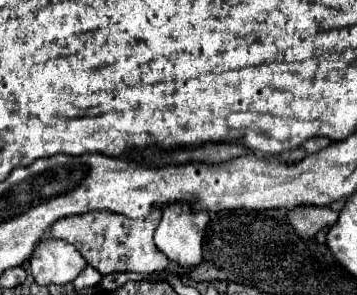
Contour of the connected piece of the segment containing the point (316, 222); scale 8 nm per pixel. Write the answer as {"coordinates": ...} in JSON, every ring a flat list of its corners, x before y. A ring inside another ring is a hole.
{"coordinates":[[297,205,287,211,287,221,293,225,297,235,313,239,321,227,331,227,337,221,337,213,329,207,317,205]]}

